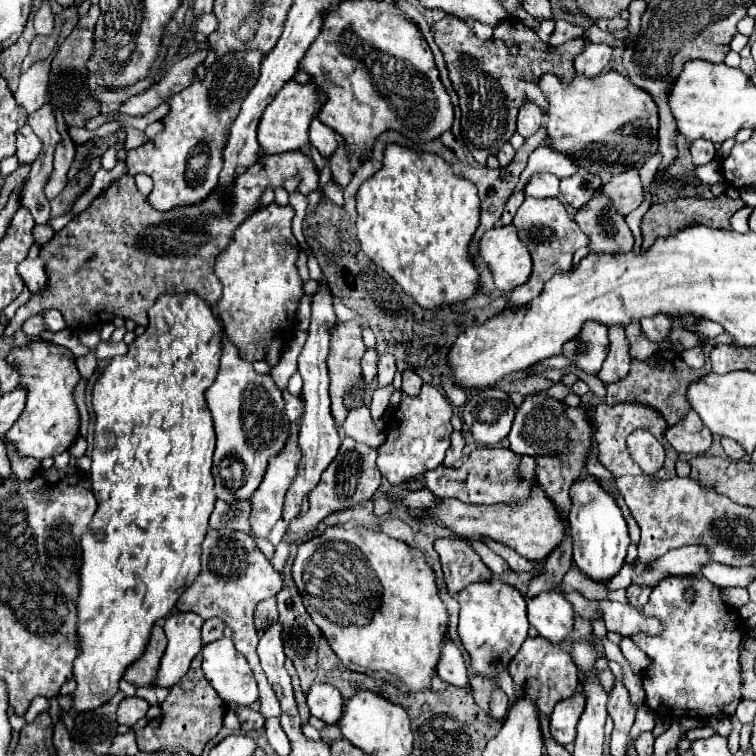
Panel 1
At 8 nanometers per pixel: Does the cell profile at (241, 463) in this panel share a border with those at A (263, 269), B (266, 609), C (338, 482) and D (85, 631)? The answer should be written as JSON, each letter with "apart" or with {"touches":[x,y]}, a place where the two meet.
{"A":{"touches":[237,348]},"B":"apart","C":"apart","D":{"touches":[212,418]}}

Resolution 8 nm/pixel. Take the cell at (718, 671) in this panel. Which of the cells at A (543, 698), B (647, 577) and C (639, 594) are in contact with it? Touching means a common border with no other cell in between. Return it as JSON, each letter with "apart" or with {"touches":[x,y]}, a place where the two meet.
{"A":"apart","B":{"touches":[675,575]},"C":{"touches":[648,599]}}

